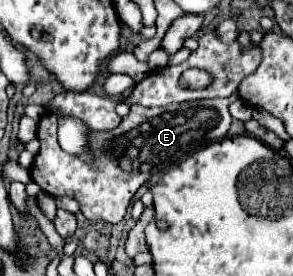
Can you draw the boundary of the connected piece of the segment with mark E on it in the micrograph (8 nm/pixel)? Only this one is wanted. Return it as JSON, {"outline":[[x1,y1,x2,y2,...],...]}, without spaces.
{"outline":[[234,93,230,99,200,99,186,103,172,103,168,107,142,107,130,103,130,113,122,117,120,125,110,131,88,131,88,151,94,155,92,163,64,153,58,143,58,117,54,113,42,115,38,123,40,151,34,157,30,169,32,179,52,197,72,197,80,203,80,211,90,221,118,223,126,215,134,193,154,175,158,169,174,165,184,155,192,155,226,137,230,129,228,105,238,99]]}

